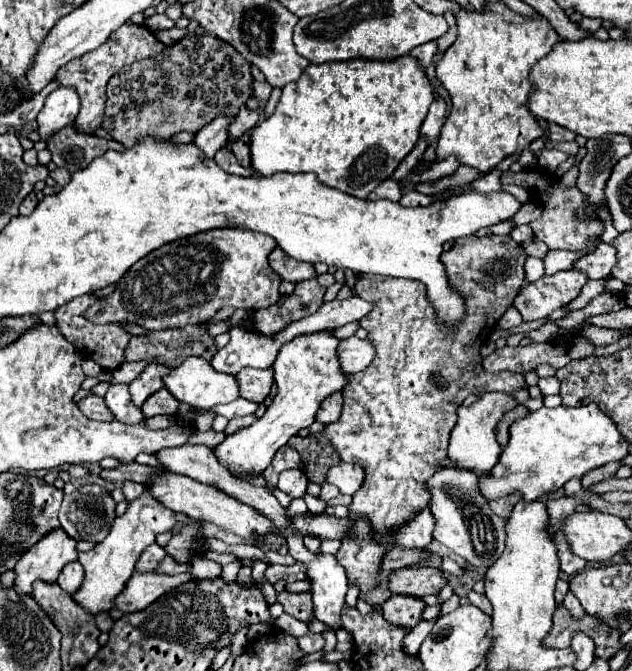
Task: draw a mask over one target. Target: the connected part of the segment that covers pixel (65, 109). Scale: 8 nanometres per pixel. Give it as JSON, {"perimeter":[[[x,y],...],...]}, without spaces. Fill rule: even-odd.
{"perimeter":[[[58,86],[44,102],[44,108],[38,114],[38,132],[46,140],[48,134],[54,134],[56,130],[70,124],[80,110],[80,98],[76,94],[76,88]]]}

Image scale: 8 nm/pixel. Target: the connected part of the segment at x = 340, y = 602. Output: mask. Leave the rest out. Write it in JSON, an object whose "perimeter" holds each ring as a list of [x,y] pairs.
{"perimeter":[[[282,534],[286,538],[286,546],[288,546],[288,554],[296,560],[302,562],[306,568],[306,578],[310,580],[310,594],[312,594],[312,602],[314,602],[314,618],[320,620],[324,626],[338,630],[342,628],[342,620],[340,620],[340,612],[344,606],[344,596],[348,590],[348,578],[344,574],[344,568],[338,566],[336,558],[332,554],[312,554],[302,538],[296,538],[296,534]]]}

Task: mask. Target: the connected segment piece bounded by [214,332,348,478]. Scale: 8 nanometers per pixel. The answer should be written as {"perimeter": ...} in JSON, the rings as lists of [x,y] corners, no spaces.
{"perimeter":[[[318,332],[318,334],[296,336],[294,340],[290,340],[280,348],[278,358],[272,366],[278,394],[272,398],[272,404],[266,408],[264,416],[258,418],[254,424],[226,436],[224,442],[214,446],[216,460],[222,466],[226,466],[226,470],[232,476],[236,478],[242,478],[244,474],[260,476],[270,466],[278,448],[286,446],[288,440],[296,436],[300,430],[310,428],[320,408],[320,402],[328,394],[340,392],[344,388],[348,380],[346,374],[340,370],[336,346],[338,338],[334,338],[330,332]]]}

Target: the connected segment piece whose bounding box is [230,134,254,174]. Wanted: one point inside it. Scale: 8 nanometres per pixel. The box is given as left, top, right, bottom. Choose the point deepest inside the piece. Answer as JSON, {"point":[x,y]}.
{"point":[239,148]}

